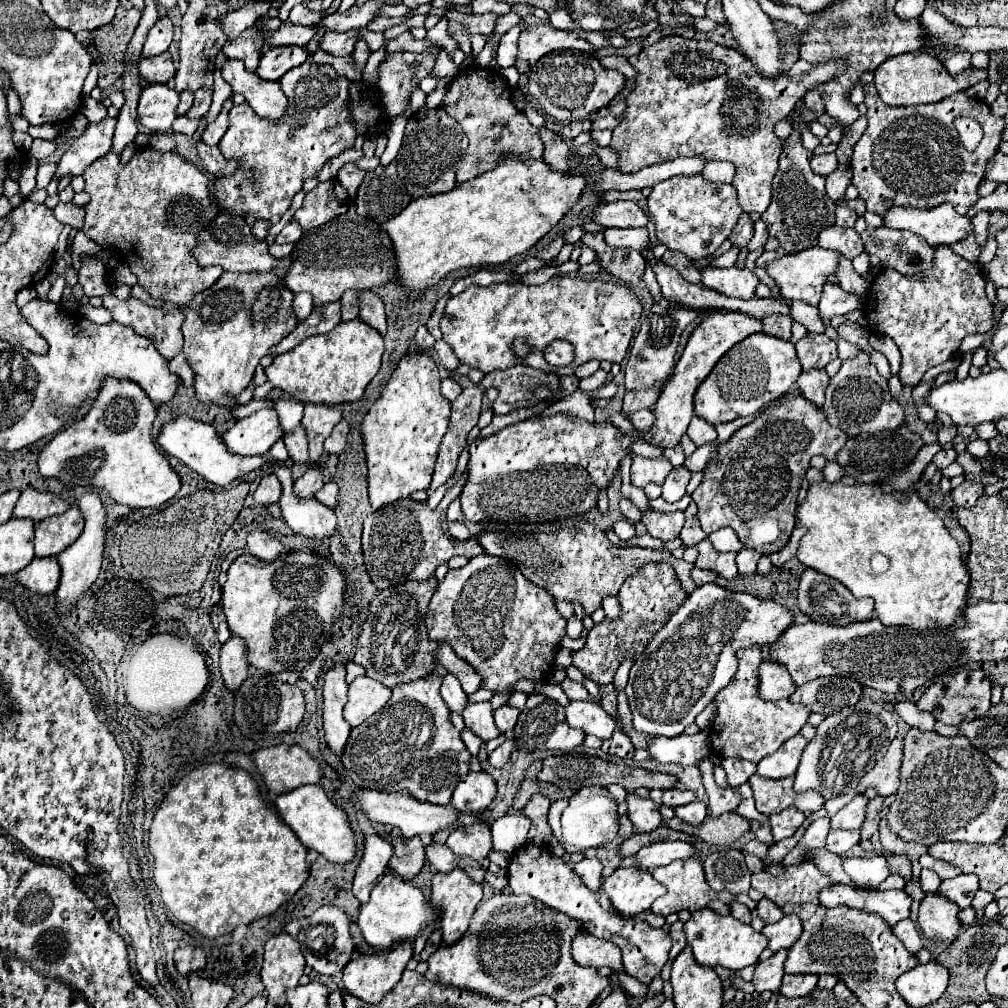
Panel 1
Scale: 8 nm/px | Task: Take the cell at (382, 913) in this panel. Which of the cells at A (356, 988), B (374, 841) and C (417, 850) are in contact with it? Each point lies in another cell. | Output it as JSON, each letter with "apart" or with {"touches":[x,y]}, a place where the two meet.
{"A":{"touches":[394,945]},"B":{"touches":[373,887]},"C":{"touches":[399,875]}}

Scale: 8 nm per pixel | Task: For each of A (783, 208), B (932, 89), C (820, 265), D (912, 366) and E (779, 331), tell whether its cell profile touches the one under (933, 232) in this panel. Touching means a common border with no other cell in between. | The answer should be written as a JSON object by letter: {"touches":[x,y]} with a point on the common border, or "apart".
{"A":"apart","B":"apart","C":"apart","D":{"touches":[943,244]},"E":"apart"}

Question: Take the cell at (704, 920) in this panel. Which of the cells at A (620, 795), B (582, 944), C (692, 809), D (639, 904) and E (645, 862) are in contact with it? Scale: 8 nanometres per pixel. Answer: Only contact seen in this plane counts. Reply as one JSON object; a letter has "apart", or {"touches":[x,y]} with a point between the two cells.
{"A":"apart","B":"apart","C":"apart","D":"apart","E":"apart"}

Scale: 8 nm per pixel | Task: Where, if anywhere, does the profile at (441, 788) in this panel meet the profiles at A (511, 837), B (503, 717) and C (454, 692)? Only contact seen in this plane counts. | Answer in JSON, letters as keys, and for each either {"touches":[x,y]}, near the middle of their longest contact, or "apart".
{"A":"apart","B":"apart","C":{"touches":[442,697]}}

